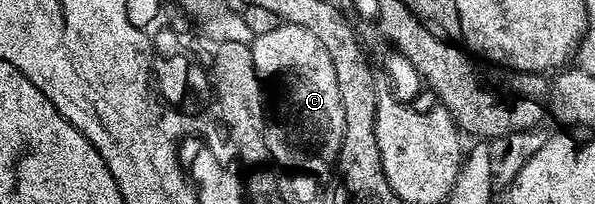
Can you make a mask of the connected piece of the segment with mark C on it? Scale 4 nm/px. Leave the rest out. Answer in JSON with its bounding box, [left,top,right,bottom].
[251,23,345,173]

